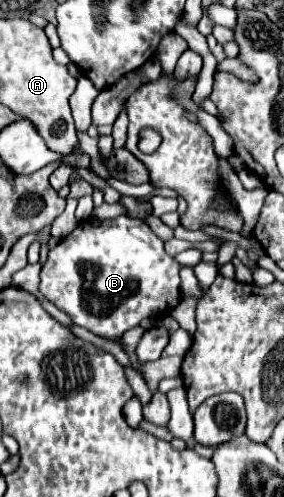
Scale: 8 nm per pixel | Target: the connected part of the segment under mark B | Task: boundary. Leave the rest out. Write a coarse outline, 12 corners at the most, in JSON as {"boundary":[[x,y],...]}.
{"boundary":[[89,218],[41,268],[75,324],[121,338],[179,302],[139,218]]}

